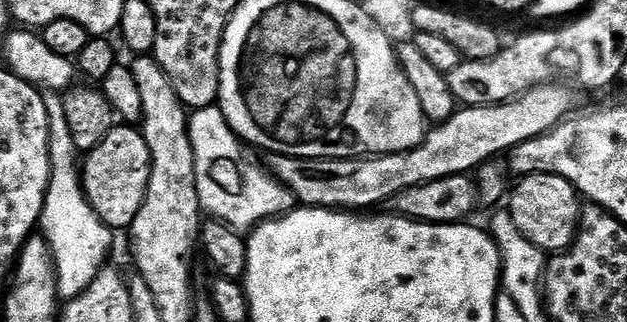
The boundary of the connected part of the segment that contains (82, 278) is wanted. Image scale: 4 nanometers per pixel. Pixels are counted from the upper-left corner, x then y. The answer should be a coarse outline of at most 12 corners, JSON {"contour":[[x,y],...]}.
{"contour":[[46,94],[39,231],[58,296],[91,285],[114,232],[91,209],[62,96]]}

